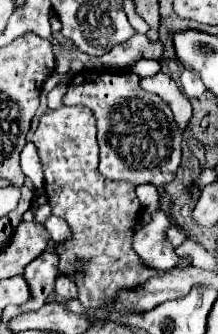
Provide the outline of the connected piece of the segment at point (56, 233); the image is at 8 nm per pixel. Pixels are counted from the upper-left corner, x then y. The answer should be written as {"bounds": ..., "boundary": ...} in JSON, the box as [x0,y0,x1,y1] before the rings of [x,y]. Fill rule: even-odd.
{"bounds":[43,215,69,243],"boundary":[[[51,215],[51,217],[43,223],[43,227],[45,227],[45,231],[51,235],[51,239],[53,239],[55,243],[65,241],[65,237],[69,235],[69,225],[65,225],[65,221],[63,221],[61,217],[57,217],[57,215]]]}

